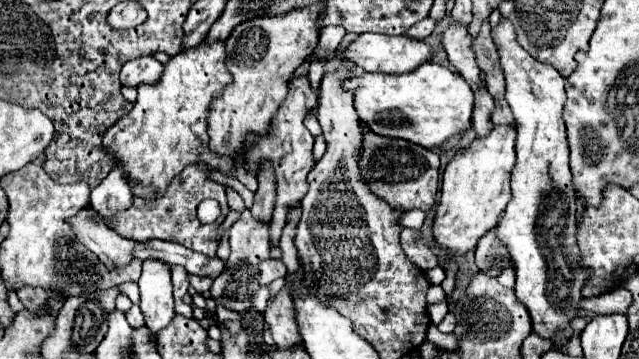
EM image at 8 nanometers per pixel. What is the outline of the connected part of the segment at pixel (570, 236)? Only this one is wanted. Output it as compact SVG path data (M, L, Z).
M500 18L500 24L492 28L492 40L498 48L500 68L506 76L506 102L516 118L516 166L512 174L512 202L506 206L496 226L496 236L504 242L516 268L516 296L528 308L532 328L536 334L548 338L558 328L572 330L568 322L576 316L578 300L582 298L580 288L586 280L586 268L580 266L580 250L576 244L576 194L572 188L570 172L570 148L566 140L566 128L562 120L562 108L566 102L564 78L548 62L538 62L530 56L516 40L514 26L508 18Z

